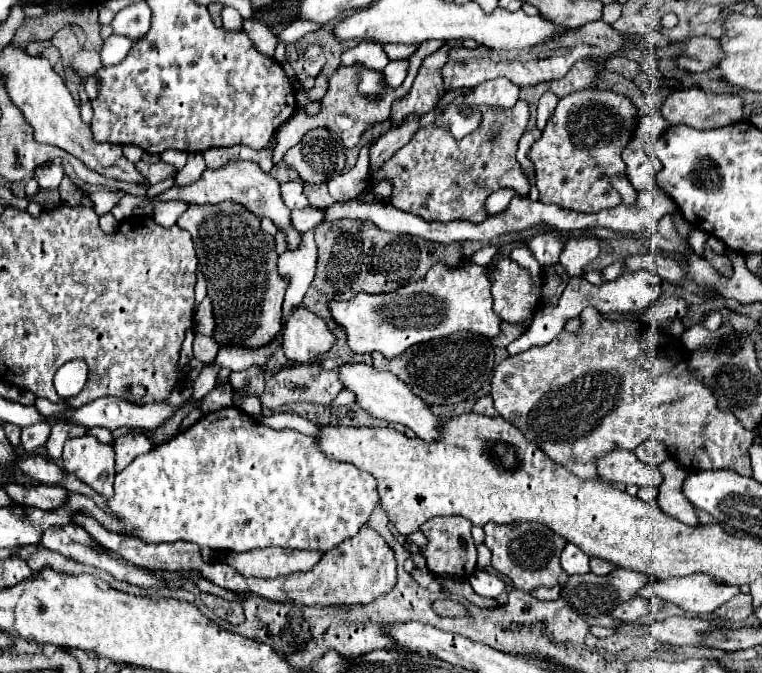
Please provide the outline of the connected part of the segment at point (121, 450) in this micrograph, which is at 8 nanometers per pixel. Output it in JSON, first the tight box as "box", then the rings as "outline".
{"box":[115,434,151,472],"outline":[[[125,434],[125,436],[117,438],[117,454],[115,454],[117,464],[115,464],[115,470],[121,472],[121,470],[127,468],[137,456],[149,452],[149,448],[151,448],[151,444],[149,444],[147,438],[141,436],[141,434],[135,434],[135,436]]]}

